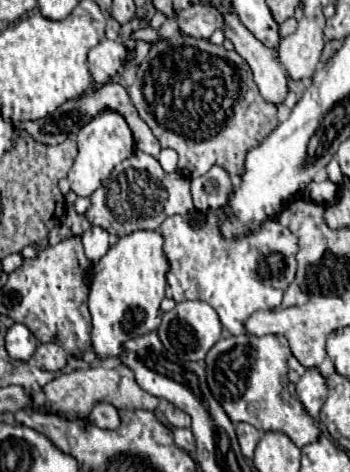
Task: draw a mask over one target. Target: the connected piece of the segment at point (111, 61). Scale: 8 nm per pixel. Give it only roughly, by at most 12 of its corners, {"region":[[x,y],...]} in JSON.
{"region":[[101,40],[89,52],[89,72],[107,84],[119,70],[127,48]]}

